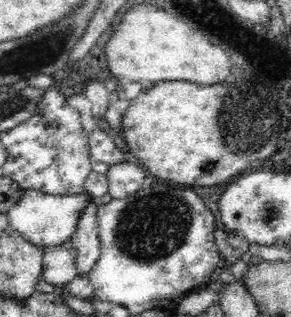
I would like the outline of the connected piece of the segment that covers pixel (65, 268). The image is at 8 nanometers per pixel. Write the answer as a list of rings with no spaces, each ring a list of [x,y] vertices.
[[[70,240],[55,247],[44,248],[43,279],[54,287],[65,287],[78,274],[76,271],[77,250]]]

